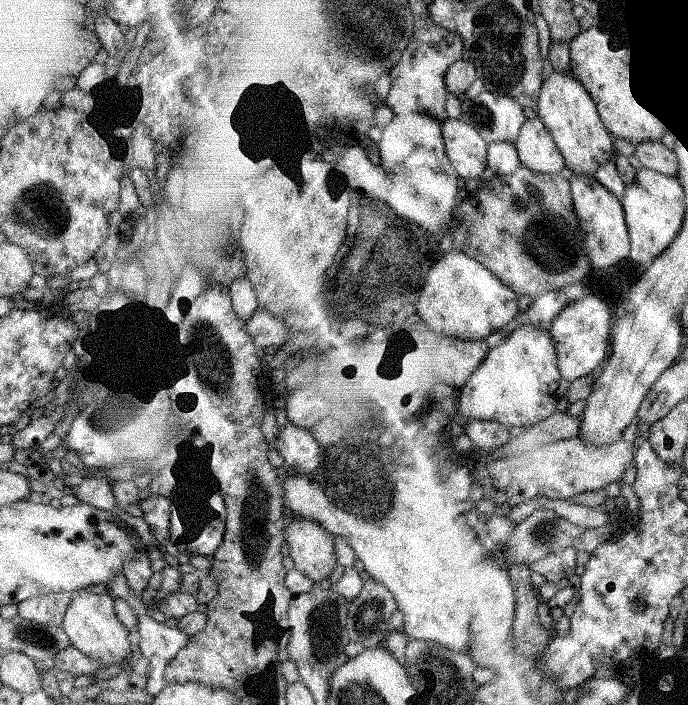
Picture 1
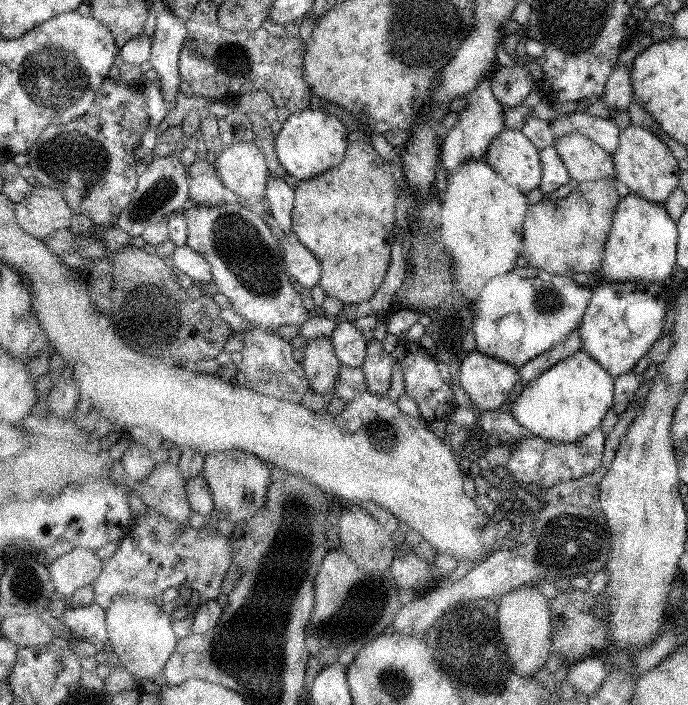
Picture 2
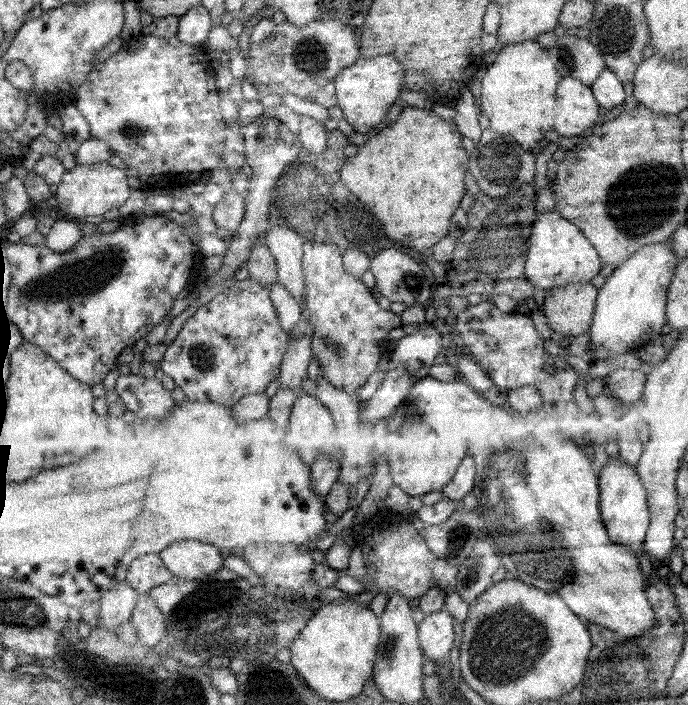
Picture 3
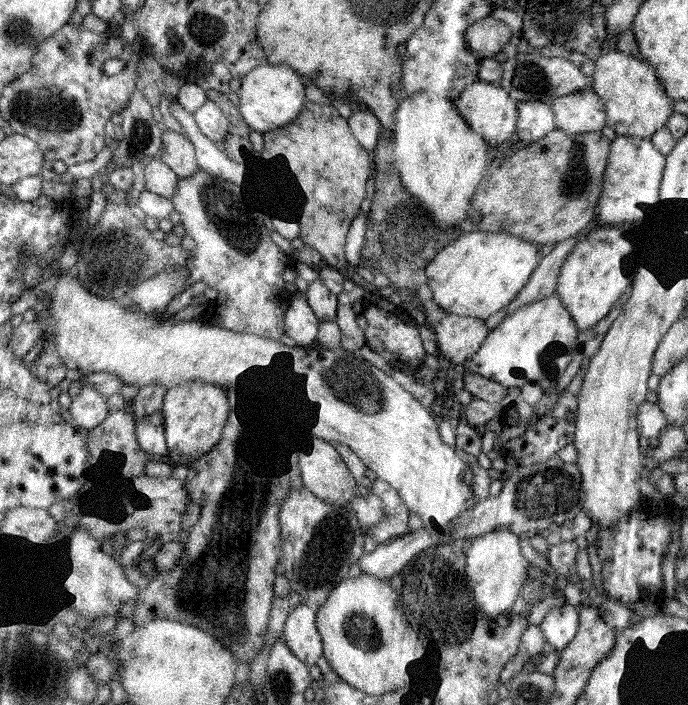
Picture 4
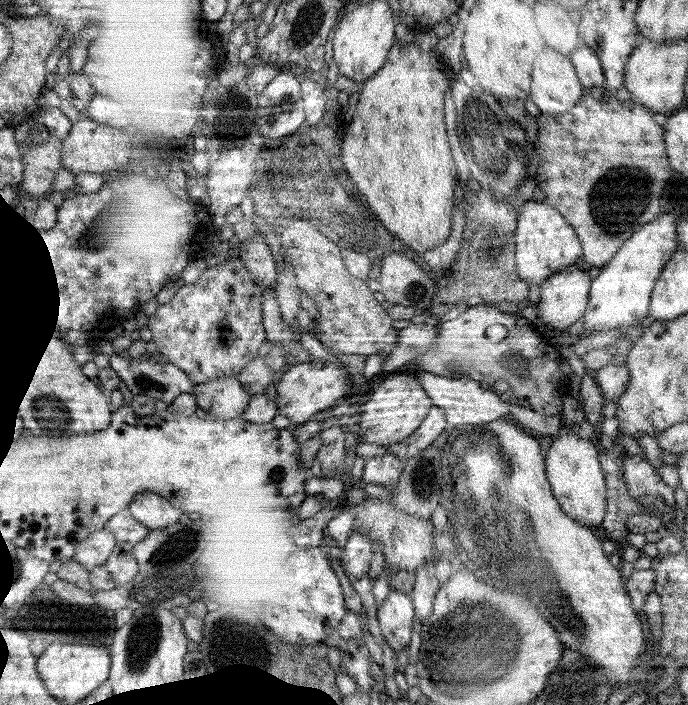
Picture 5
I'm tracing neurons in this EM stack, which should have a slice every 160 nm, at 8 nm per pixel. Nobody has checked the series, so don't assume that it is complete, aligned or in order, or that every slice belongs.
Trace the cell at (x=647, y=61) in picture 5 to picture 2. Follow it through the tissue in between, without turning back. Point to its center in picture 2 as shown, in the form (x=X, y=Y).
(x=584, y=160)

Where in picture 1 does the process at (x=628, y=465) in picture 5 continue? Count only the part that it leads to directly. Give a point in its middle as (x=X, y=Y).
(x=555, y=566)

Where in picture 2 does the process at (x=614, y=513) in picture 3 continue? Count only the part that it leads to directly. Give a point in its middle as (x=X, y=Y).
(x=526, y=616)

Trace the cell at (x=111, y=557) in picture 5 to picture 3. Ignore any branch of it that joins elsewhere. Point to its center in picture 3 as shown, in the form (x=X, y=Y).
(x=147, y=620)

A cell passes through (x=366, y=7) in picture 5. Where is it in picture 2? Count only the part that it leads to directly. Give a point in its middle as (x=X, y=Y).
(x=310, y=143)

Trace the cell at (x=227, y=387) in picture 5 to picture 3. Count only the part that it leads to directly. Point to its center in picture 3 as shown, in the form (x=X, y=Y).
(x=218, y=425)

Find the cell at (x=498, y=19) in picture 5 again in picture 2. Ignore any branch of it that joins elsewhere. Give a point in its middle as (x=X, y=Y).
(x=481, y=221)

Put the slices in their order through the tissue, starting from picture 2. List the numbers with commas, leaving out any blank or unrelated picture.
2, 4, 1, 3, 5

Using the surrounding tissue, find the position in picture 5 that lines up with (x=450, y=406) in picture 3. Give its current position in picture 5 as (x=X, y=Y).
(x=433, y=378)

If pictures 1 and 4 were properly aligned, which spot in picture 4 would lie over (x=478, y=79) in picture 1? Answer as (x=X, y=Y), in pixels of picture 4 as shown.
(x=518, y=35)

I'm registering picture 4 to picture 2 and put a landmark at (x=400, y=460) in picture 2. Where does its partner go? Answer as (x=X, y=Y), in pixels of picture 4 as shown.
(x=370, y=407)

